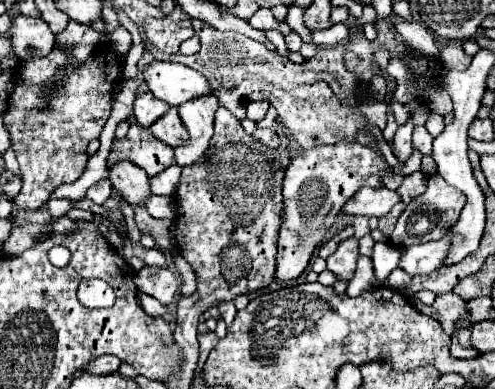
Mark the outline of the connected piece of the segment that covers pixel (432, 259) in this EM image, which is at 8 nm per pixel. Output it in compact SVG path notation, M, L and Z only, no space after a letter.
M445 229L443 237L437 241L427 241L427 243L415 243L407 249L401 251L401 261L399 267L407 271L409 275L421 275L421 273L431 273L439 269L447 257L447 249L451 249L451 233L453 229Z

